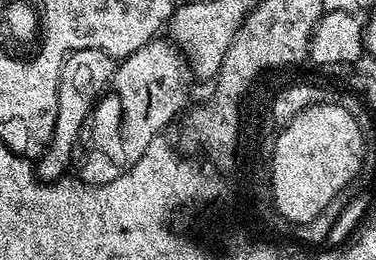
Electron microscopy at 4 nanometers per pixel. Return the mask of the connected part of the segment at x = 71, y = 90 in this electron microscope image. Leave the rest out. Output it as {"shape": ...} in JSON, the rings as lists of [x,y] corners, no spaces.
{"shape":[[[84,49],[71,51],[68,56],[68,66],[63,70],[58,86],[58,116],[54,141],[48,150],[41,156],[36,170],[44,183],[53,183],[61,180],[66,171],[66,166],[71,166],[78,146],[78,134],[92,114],[92,108],[97,104],[100,96],[109,88],[114,77],[116,60],[100,49]]]}

